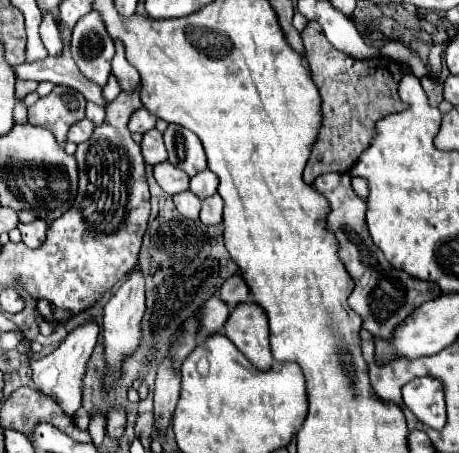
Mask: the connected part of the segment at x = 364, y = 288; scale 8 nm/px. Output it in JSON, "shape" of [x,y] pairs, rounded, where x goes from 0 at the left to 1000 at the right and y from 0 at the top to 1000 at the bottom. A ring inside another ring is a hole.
{"shape":[[[710,382],[695,386],[682,404],[682,417],[695,422],[717,444],[717,475],[712,475],[712,506],[734,528],[739,541],[739,572],[747,576],[756,603],[773,620],[773,638],[760,656],[765,682],[786,695],[791,726],[800,726],[808,740],[843,748],[852,744],[861,717],[869,717],[904,678],[913,678],[922,664],[948,660],[961,651],[956,634],[948,625],[908,620],[878,598],[856,594],[856,585],[826,558],[826,550],[813,541],[800,497],[795,497],[795,439],[778,435],[765,417],[765,386],[760,382]]]}

